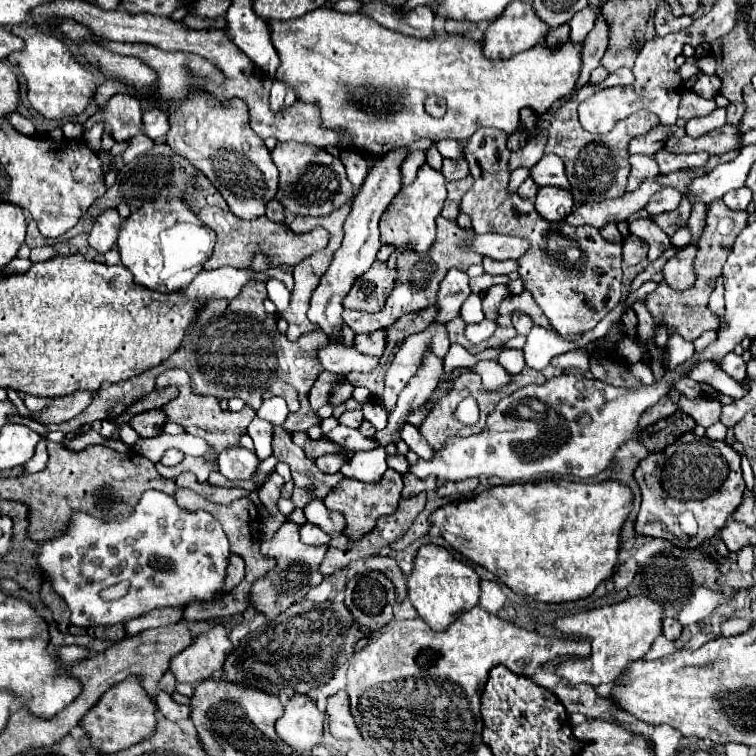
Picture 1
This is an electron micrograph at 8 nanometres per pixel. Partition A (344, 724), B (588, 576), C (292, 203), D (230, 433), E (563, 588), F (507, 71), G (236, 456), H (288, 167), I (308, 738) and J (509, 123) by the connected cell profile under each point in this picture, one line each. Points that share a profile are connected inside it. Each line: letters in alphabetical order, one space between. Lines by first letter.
A
B E
C H
D
F J
G
I

